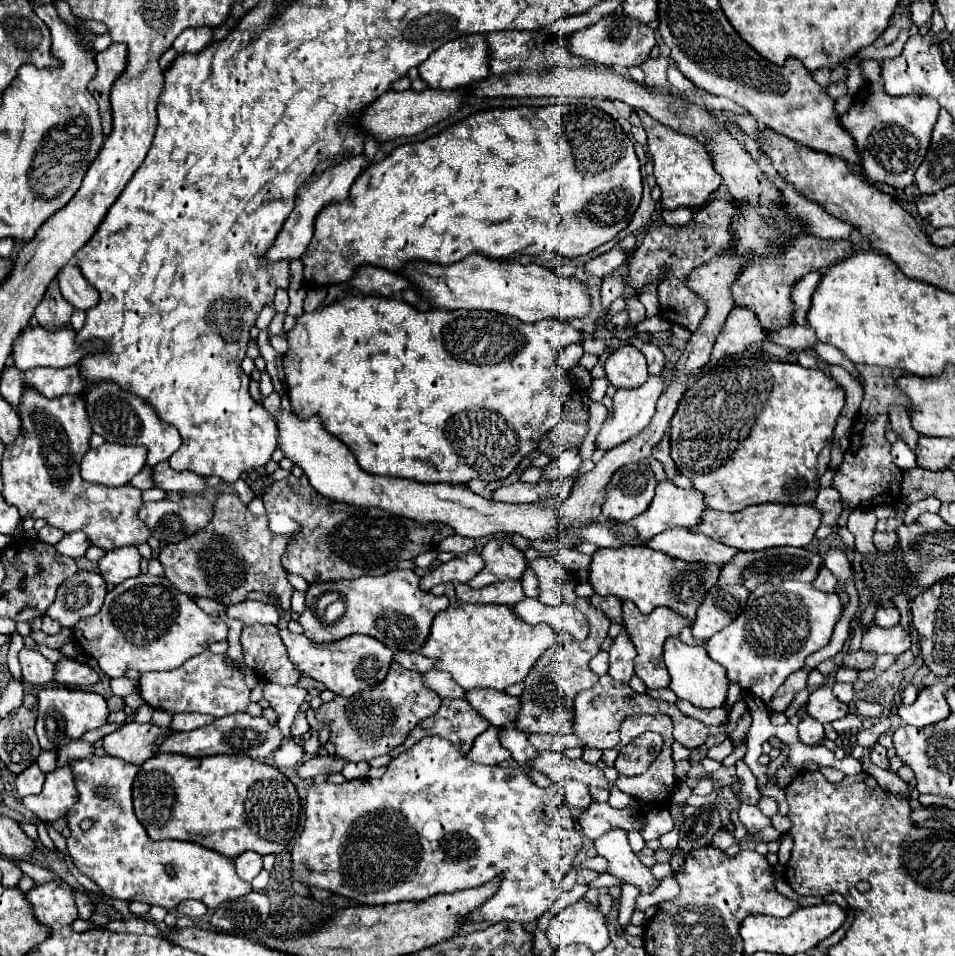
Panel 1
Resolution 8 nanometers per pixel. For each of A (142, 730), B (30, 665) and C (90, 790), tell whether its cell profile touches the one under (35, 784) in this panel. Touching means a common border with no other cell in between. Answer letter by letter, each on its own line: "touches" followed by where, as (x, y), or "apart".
A: apart
B: apart
C: apart

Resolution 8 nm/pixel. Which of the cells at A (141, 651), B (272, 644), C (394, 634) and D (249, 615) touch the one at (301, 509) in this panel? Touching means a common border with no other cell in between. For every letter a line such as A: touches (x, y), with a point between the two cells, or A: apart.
A: apart
B: apart
C: touches (354, 578)
D: apart

